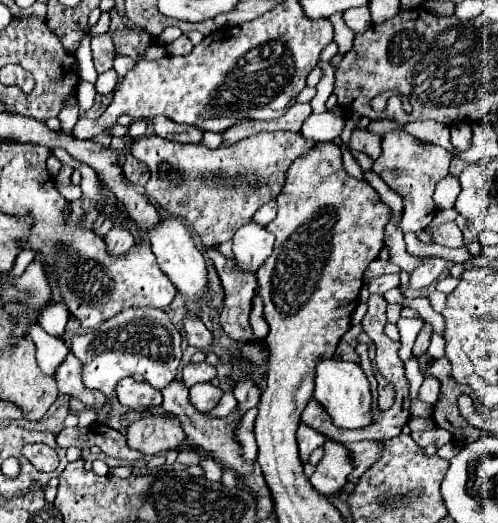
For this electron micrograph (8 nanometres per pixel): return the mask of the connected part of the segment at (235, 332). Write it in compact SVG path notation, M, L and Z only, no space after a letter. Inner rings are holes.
M217 245L215 249L207 249L207 255L215 263L215 269L225 287L225 307L219 317L223 331L239 343L255 339L249 327L249 313L253 309L253 297L259 293L257 275L239 273L239 269L235 269L235 257L225 257Z

